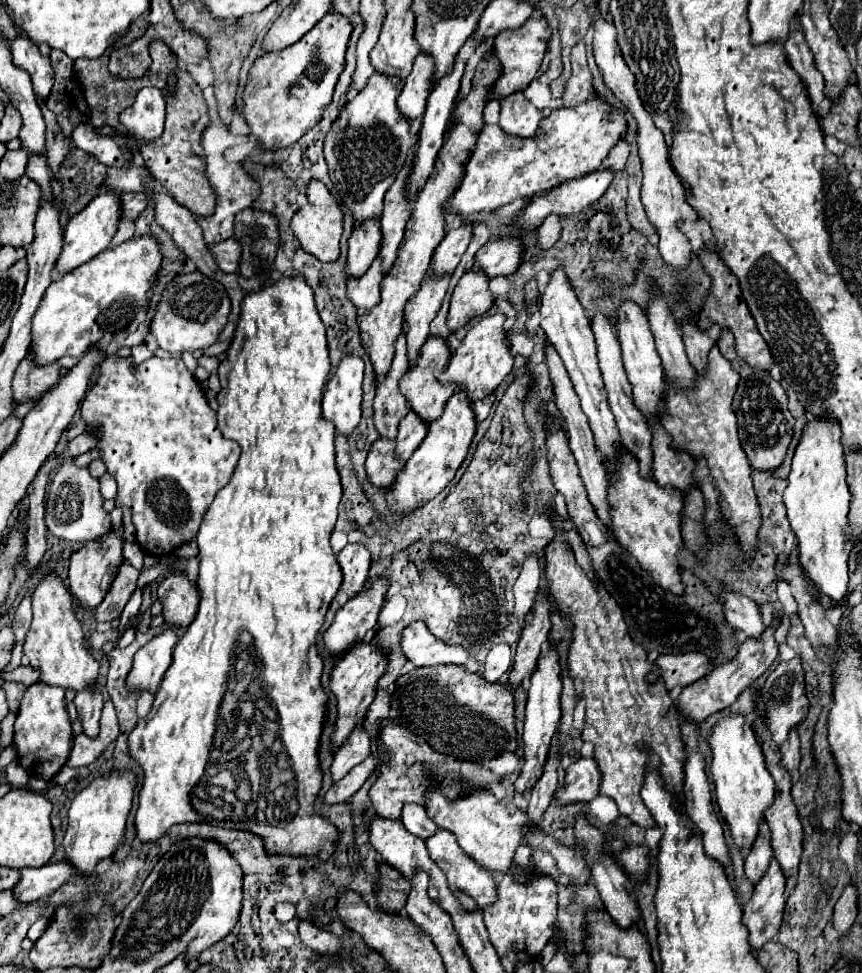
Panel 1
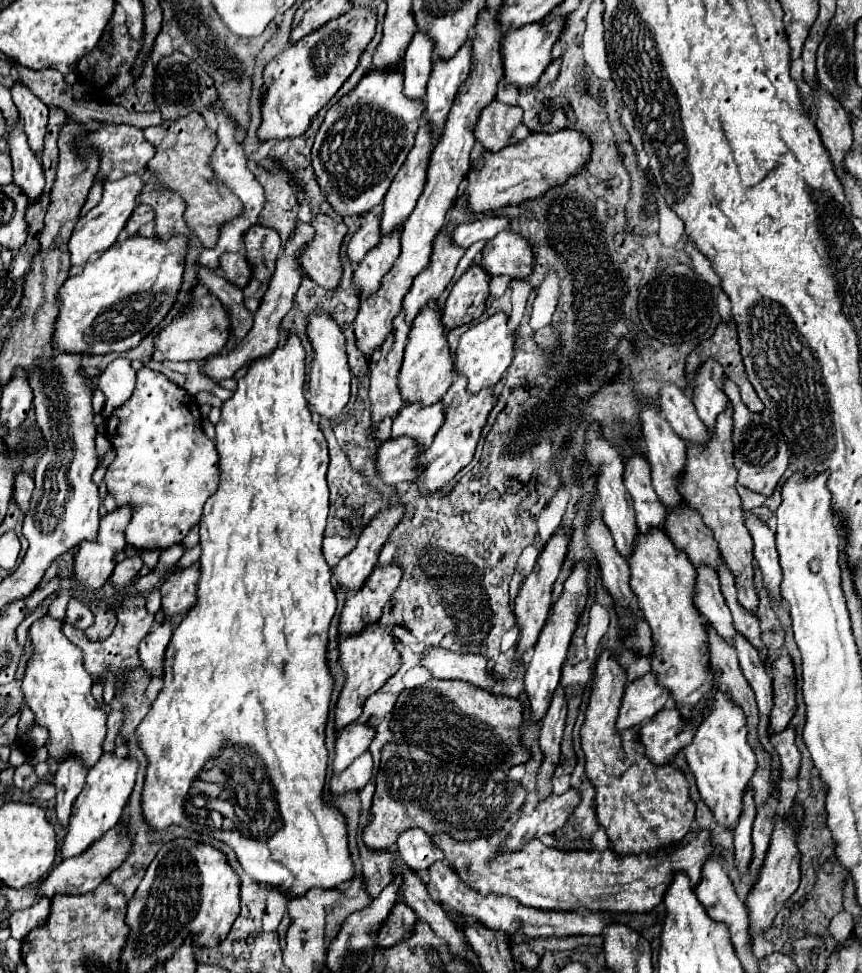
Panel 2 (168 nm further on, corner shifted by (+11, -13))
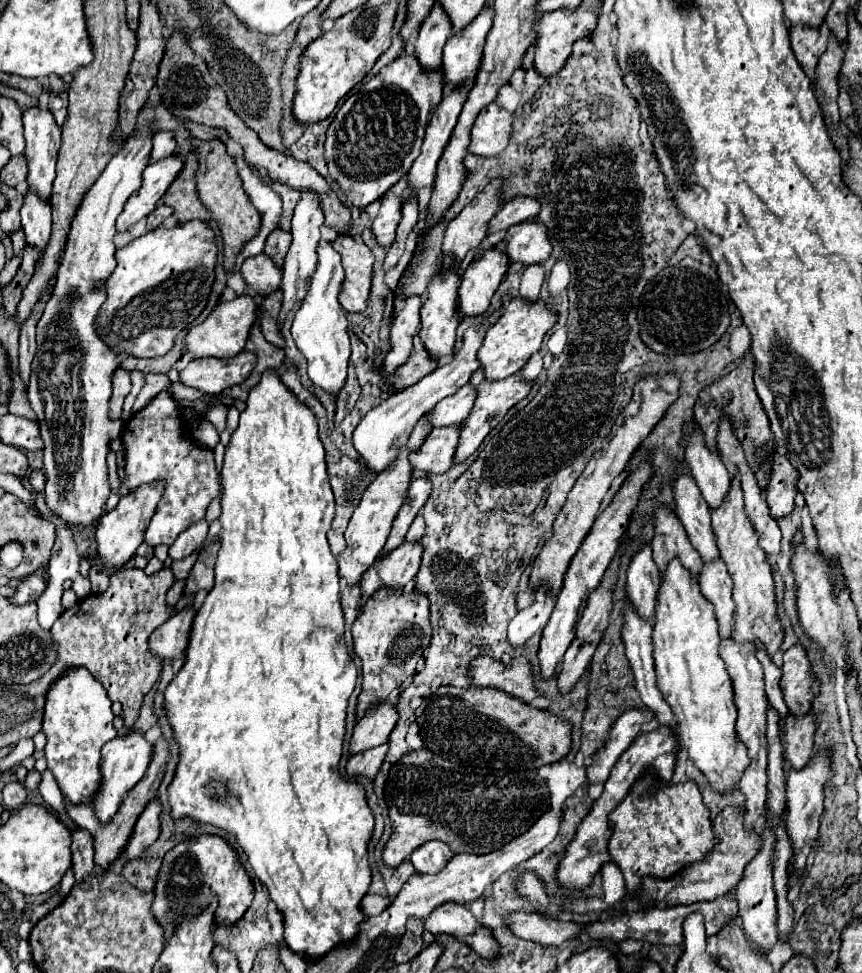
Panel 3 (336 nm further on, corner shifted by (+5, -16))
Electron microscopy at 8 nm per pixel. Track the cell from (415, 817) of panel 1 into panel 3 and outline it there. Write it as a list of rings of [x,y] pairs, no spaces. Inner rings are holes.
[[[431,840],[431,842],[419,846],[411,854],[409,860],[413,862],[417,872],[435,874],[435,872],[439,872],[439,870],[443,870],[447,866],[451,856],[453,856],[453,852],[447,848],[447,844],[443,844],[439,840]]]

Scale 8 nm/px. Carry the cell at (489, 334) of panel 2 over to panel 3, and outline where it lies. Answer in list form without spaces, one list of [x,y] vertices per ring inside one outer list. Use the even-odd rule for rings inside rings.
[[[513,298],[501,312],[499,322],[487,332],[483,346],[479,348],[479,360],[481,366],[485,368],[485,378],[487,380],[501,380],[507,378],[515,372],[519,372],[531,354],[535,354],[541,348],[541,342],[545,334],[553,328],[557,322],[557,312],[551,310],[545,300],[523,300],[523,298]]]

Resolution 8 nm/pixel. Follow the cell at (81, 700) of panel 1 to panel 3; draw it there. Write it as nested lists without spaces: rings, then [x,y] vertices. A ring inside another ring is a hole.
[[[83,828],[73,830],[73,874],[75,874],[75,882],[81,884],[95,868],[93,862],[93,838],[89,832],[85,832]]]

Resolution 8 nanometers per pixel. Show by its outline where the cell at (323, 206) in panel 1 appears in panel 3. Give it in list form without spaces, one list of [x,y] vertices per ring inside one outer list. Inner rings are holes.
[[[339,236],[333,246],[341,254],[345,268],[345,282],[339,302],[345,312],[359,314],[367,308],[375,256],[363,242],[355,242],[353,236]]]

